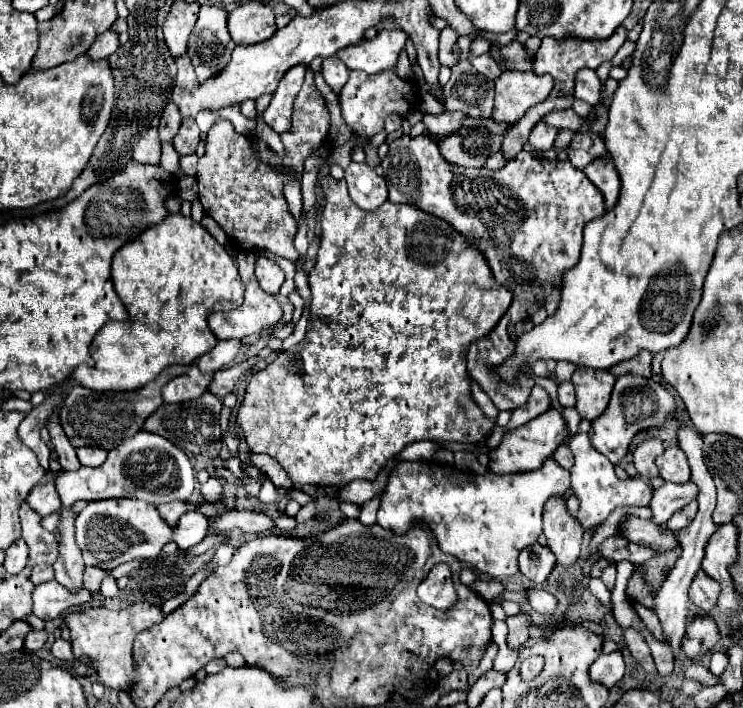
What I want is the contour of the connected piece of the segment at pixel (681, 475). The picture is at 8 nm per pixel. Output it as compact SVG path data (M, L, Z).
M679 445L667 447L665 453L661 457L657 457L657 467L659 467L659 473L665 481L687 483L691 479L689 461L687 461L683 449L679 449Z

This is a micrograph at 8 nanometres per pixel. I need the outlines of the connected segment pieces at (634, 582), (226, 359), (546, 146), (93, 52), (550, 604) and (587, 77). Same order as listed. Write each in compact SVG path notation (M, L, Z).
M633 573L633 577L629 579L627 597L629 597L629 599L635 599L635 601L639 601L639 603L643 603L645 607L653 607L651 587L643 581L643 577L641 577L639 573Z
M219 341L209 353L205 353L205 357L197 361L197 367L201 369L201 373L215 373L233 363L239 353L239 347L239 341Z
M543 119L531 129L531 135L529 135L529 143L531 147L539 149L539 151L549 151L553 147L553 141L555 141L555 135L557 135L557 129L553 125L547 125Z
M109 29L109 31L101 33L101 37L95 39L91 49L87 51L87 57L91 61L101 61L101 59L107 59L115 49L119 49L119 39L117 39L117 33L113 33Z
M529 589L529 591L527 591L527 601L529 601L529 605L531 605L535 611L543 613L545 617L551 617L553 611L555 611L555 607L557 607L555 597L553 597L549 591L545 591L545 589L541 589L541 593L539 593L537 589Z
M583 69L581 73L577 73L577 77L575 77L575 97L577 99L581 99L589 105L597 105L599 93L601 93L601 81L595 71Z

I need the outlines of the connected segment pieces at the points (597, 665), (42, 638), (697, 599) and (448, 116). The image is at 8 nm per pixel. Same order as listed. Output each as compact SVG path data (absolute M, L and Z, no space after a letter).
M613 651L609 655L599 655L599 659L595 659L595 663L589 669L591 679L605 685L605 687L615 687L623 675L625 675L625 661L623 661L623 653L621 651Z
M41 629L41 631L31 631L27 637L25 637L25 649L27 651L37 651L45 645L47 641L47 631Z
M701 569L697 571L691 589L689 589L689 599L703 611L711 611L717 605L717 597L721 593L721 587L717 581L713 581L709 575L705 575Z
M423 113L423 125L425 129L429 129L433 135L447 135L447 133L455 133L461 129L461 117L463 113L441 113L441 115L431 115L431 113Z

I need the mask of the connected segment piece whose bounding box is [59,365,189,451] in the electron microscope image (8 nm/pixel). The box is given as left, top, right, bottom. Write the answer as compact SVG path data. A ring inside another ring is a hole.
M175 365L175 367L169 367L165 369L155 381L151 381L149 385L141 387L141 389L135 389L133 393L93 393L93 389L85 389L81 385L73 385L73 389L67 393L65 401L63 401L63 407L59 409L59 423L65 431L65 435L69 437L71 445L77 449L77 447L101 447L105 451L113 449L115 445L119 445L125 437L133 437L133 433L141 431L143 429L143 423L147 421L147 417L157 409L161 407L161 387L173 379L175 375L181 375L185 373L185 369L189 367L183 367L183 365Z

